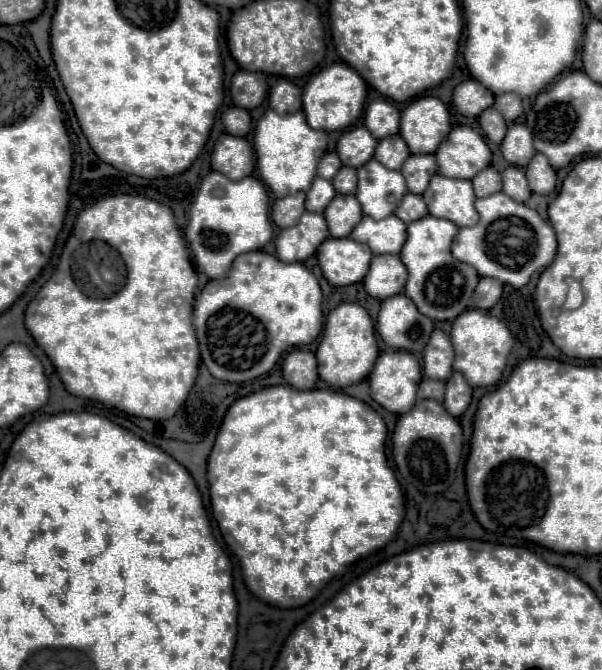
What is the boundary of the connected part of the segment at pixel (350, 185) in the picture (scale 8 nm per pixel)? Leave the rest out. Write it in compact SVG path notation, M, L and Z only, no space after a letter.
M340 167L340 171L332 179L332 185L342 195L354 193L356 191L356 169L352 169L352 167Z

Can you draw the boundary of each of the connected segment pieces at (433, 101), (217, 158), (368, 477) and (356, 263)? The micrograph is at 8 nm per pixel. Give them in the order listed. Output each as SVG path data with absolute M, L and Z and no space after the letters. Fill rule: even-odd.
M418 97L402 111L400 135L412 153L434 153L448 131L450 115L438 97Z
M220 135L212 151L212 169L226 175L230 181L248 177L254 171L254 153L246 139Z
M290 385L266 387L262 391L256 391L252 395L236 399L230 405L230 409L220 425L212 453L208 457L208 485L210 485L212 515L218 521L224 541L228 543L232 553L240 559L244 583L258 599L262 599L270 605L282 607L282 609L294 609L294 607L306 605L332 577L339 575L344 567L384 548L388 541L396 535L396 531L402 523L402 517L404 517L404 495L402 495L402 489L398 485L394 471L388 465L388 459L386 459L388 431L386 431L382 417L366 403L362 403L350 395L344 395L344 393L320 395L320 399L322 399L322 403L326 403L326 411L330 411L330 415L334 415L334 419L310 419L310 411L306 411L306 403L310 403L310 395L306 395L306 391L298 391ZM330 423L338 423L338 431L330 431ZM304 573L310 573L310 579L308 577L304 579L302 577Z
M328 237L318 247L316 257L324 277L332 285L342 287L364 279L372 259L372 251L370 247L362 247L362 243L354 243L350 237L344 239Z

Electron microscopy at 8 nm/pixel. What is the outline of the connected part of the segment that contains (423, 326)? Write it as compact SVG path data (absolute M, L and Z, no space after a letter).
M398 293L382 301L376 329L386 345L410 353L420 353L434 329L434 321L422 315L414 307L412 299L408 305L408 297Z

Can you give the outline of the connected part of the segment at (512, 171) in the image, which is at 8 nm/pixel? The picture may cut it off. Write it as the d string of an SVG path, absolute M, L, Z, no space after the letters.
M510 165L510 167L502 173L502 181L504 181L504 189L502 189L502 191L504 191L506 195L510 195L514 201L526 203L526 201L530 199L532 191L530 191L530 187L528 187L524 169Z

